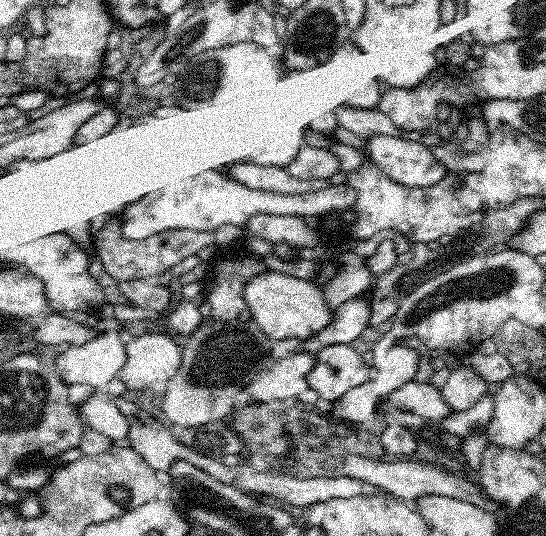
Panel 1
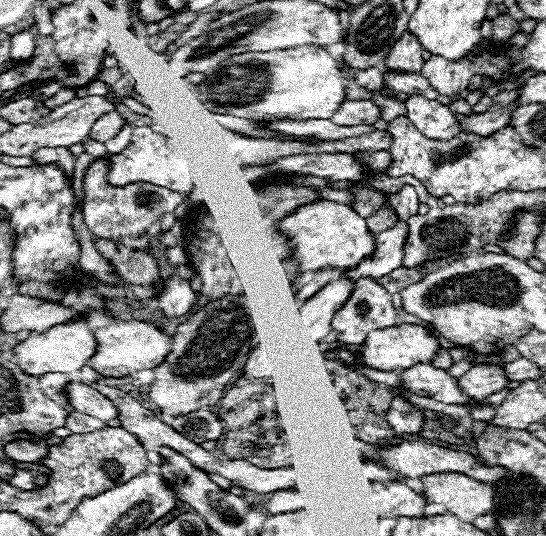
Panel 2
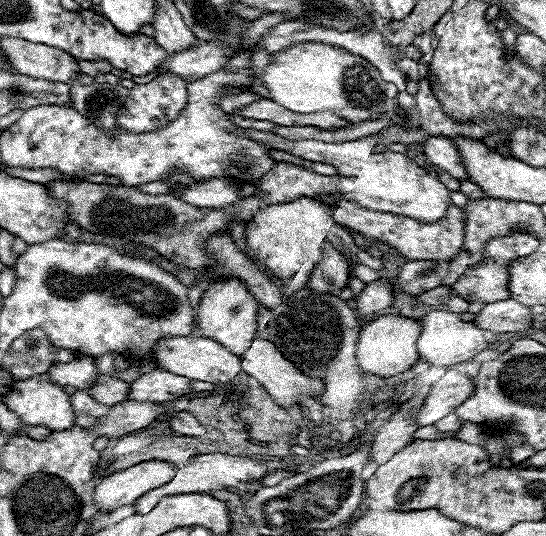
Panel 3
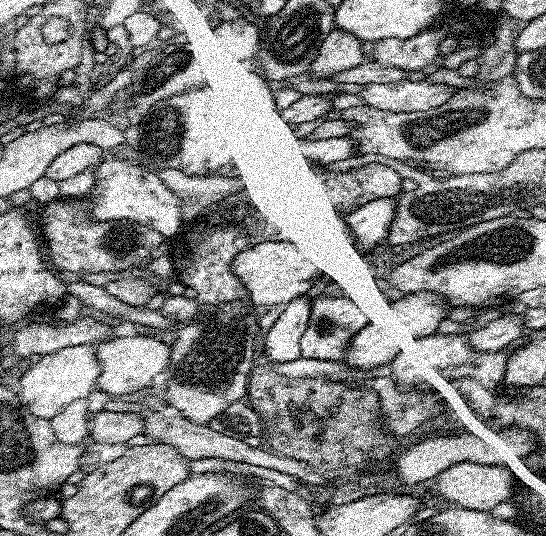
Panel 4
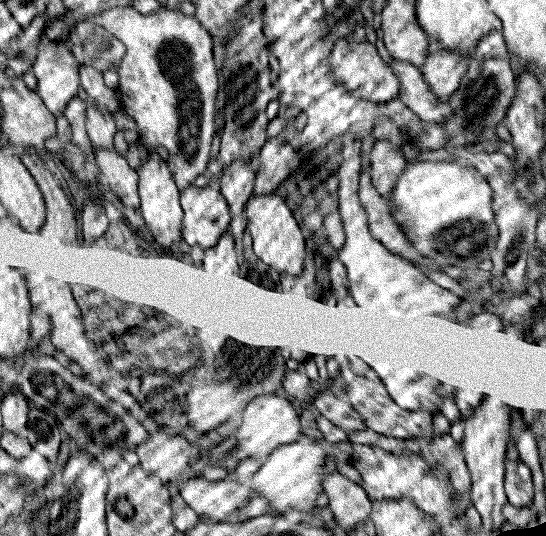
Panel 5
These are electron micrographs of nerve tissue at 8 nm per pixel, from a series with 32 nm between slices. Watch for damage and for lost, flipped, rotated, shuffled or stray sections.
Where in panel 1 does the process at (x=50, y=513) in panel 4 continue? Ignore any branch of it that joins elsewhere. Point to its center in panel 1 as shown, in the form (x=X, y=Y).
(x=32, y=478)

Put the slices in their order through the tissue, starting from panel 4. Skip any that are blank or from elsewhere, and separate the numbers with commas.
4, 2, 1, 5, 3

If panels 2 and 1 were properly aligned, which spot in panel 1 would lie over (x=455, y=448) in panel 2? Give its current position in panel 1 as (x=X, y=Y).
(x=457, y=473)

